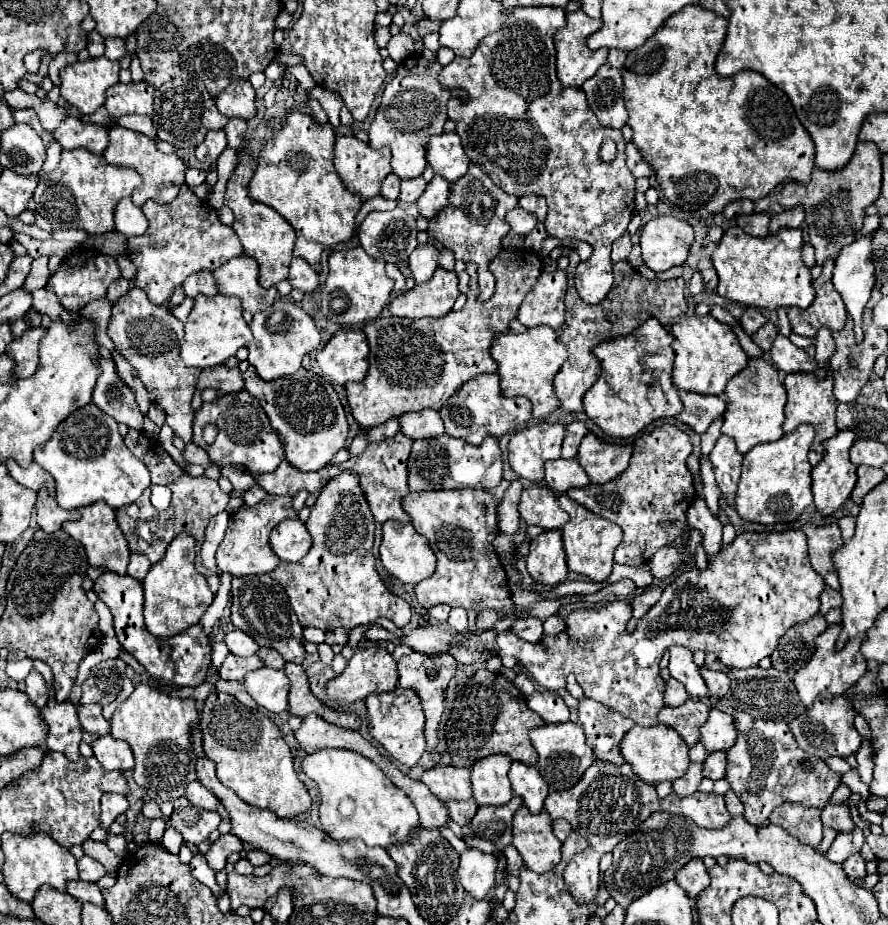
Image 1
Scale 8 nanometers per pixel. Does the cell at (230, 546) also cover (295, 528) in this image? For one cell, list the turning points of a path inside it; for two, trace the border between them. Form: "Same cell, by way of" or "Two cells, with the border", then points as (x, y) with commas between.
Two cells, with the border (282, 562), (271, 549), (271, 531), (285, 519), (298, 518)

